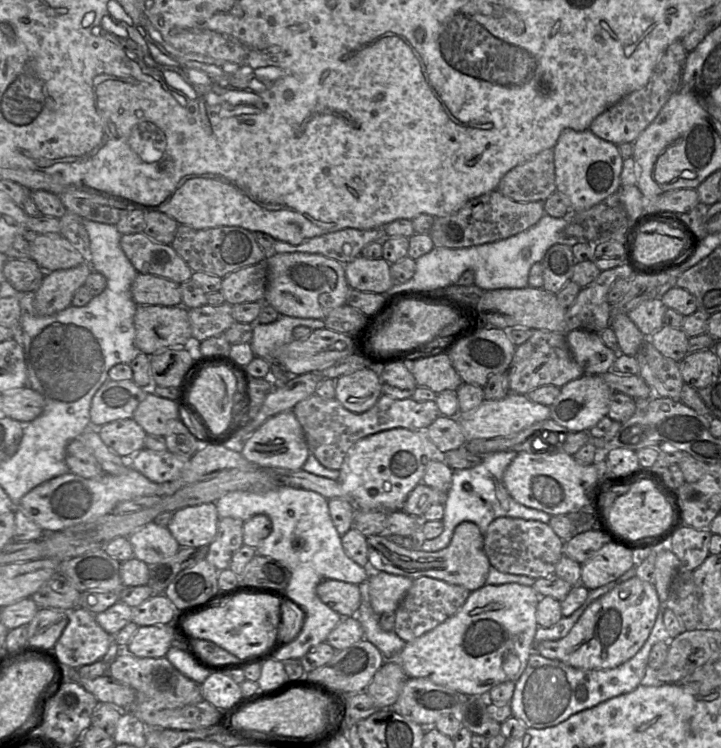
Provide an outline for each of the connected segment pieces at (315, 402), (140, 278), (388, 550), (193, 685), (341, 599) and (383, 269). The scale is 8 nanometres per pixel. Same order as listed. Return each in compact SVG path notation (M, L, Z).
M316 394L298 402L292 411L301 424L310 453L330 470L340 470L347 451L364 437L393 428L427 430L439 416L435 401L394 399L385 394L382 394L369 410L362 413L345 409L335 398L323 399Z
M138 273L132 284L132 297L140 305L180 306L180 284L152 274Z
M464 521L457 525L450 544L446 548L435 552L404 548L381 534L368 536L367 543L368 563L372 571L384 571L410 579L426 576L462 586L470 592L486 585L486 579L491 567L484 552L484 535L479 527L470 521Z
M125 649L108 667L108 673L119 682L131 686L136 692L135 700L122 712L130 712L141 721L146 721L148 715L164 709L181 708L200 702L202 698L201 685L185 676L166 658L137 657Z
M325 579L316 587L319 599L342 618L355 616L362 602L363 586Z
M358 256L344 264L345 277L350 289L383 294L394 285L390 265L383 258L368 259Z

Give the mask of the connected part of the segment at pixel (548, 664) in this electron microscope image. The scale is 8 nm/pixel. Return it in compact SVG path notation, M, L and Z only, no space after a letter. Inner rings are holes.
M661 604L653 629L643 647L631 659L612 669L582 670L533 652L524 672L515 682L510 701L512 716L524 722L527 728L552 727L573 714L628 694L647 682L648 656L652 647L658 642L671 640L664 624L664 609L664 604Z

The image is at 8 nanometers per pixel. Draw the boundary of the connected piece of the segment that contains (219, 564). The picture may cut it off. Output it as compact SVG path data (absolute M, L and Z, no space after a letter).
M220 518L217 534L208 546L206 560L218 571L229 568L232 556L243 543L244 521L235 518Z

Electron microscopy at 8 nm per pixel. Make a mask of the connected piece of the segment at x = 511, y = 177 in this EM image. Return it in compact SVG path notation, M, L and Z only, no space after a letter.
M553 148L512 168L502 177L496 190L517 202L546 200L556 190Z

